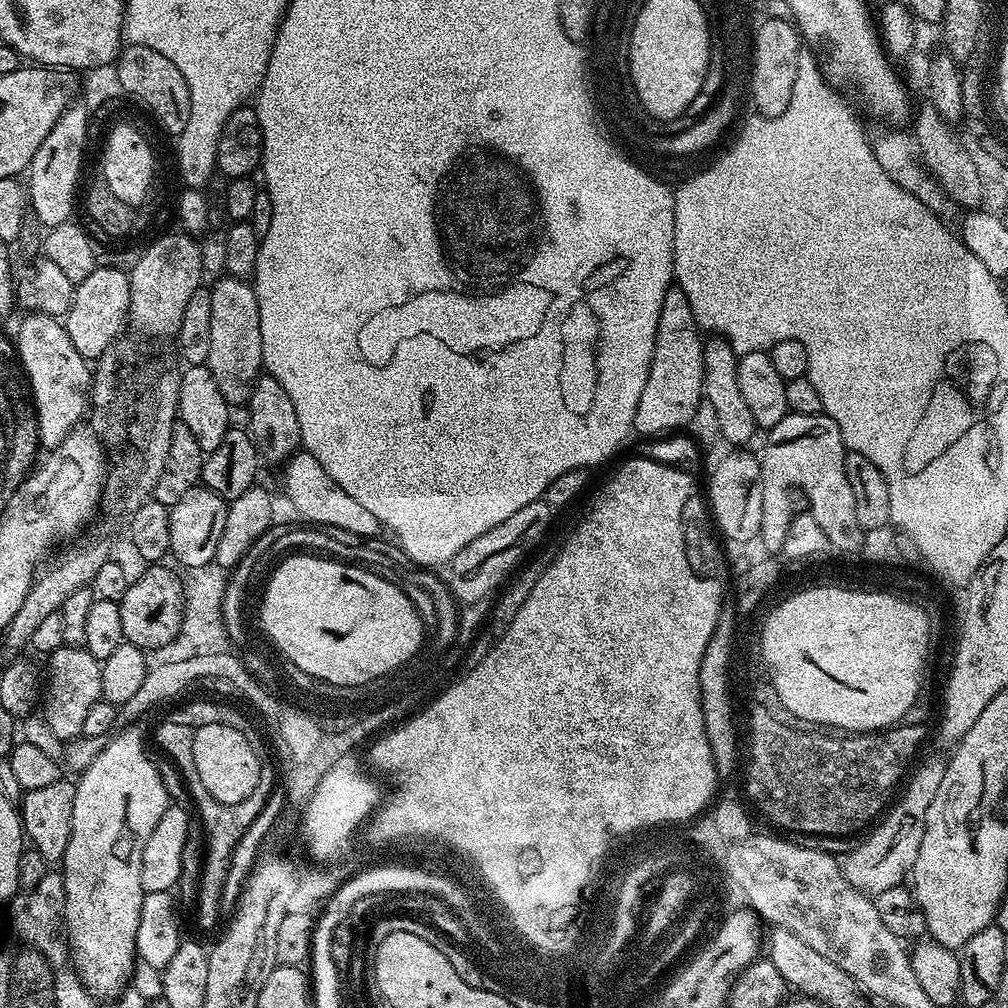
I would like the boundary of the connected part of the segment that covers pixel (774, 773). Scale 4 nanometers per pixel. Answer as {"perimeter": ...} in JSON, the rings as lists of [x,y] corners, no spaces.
{"perimeter":[[[777,718],[772,732],[756,736],[756,760],[746,760],[746,768],[752,772],[752,780],[746,784],[748,796],[770,823],[785,828],[788,834],[863,833],[889,807],[892,791],[901,787],[908,763],[924,740],[923,726],[908,723],[874,732],[845,732],[827,726],[784,724]]]}

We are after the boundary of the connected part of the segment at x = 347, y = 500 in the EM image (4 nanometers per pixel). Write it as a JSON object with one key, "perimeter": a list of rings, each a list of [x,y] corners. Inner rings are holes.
{"perimeter":[[[297,450],[288,457],[284,468],[284,492],[288,495],[290,503],[296,507],[296,512],[304,520],[309,520],[309,525],[323,526],[337,533],[349,532],[352,538],[368,538],[364,536],[376,536],[382,532],[382,526],[366,506],[361,506],[355,498],[350,498],[326,470],[322,470],[318,458],[314,458],[309,452]]]}

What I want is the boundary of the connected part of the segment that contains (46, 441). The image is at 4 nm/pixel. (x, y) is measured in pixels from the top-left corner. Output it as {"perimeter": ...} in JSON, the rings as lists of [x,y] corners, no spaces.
{"perimeter":[[[28,312],[25,317],[14,335],[14,343],[20,365],[32,387],[41,445],[51,450],[57,448],[83,421],[80,419],[84,416],[84,407],[90,404],[94,372],[89,361],[74,350],[70,334],[66,334],[63,323],[57,317],[47,316],[45,312]]]}

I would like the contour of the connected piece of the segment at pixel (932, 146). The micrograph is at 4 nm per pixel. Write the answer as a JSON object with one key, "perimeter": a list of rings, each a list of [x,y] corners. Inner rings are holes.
{"perimeter":[[[931,106],[916,116],[916,132],[914,131],[914,144],[918,155],[930,175],[942,186],[944,195],[948,196],[964,210],[976,210],[983,201],[983,188],[978,180],[976,160],[973,153],[956,137],[956,132],[949,121],[942,119]]]}

